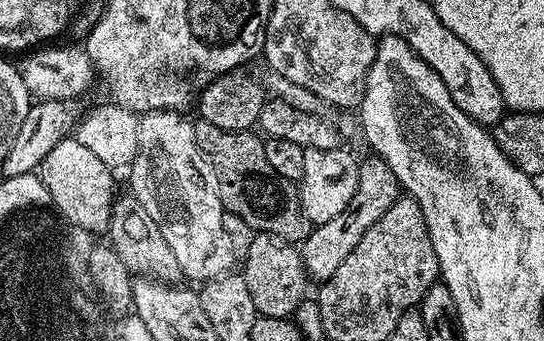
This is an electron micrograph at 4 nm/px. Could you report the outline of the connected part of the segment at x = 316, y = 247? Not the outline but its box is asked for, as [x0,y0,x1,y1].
[301,156,400,283]

